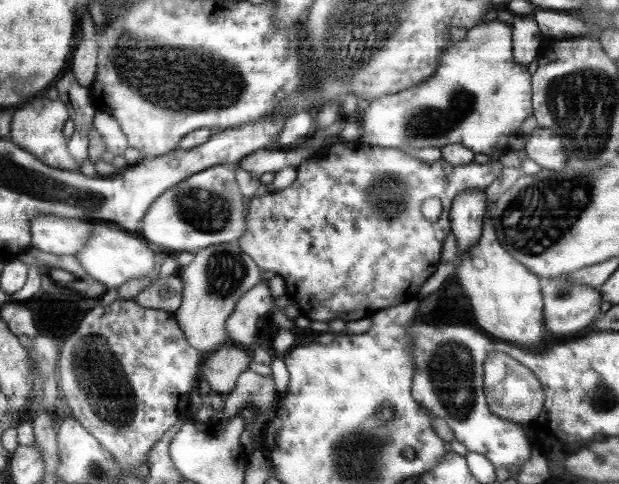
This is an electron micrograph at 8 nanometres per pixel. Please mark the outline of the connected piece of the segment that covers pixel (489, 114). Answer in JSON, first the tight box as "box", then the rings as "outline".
{"box":[359,19,533,154],"outline":[[[496,19],[475,25],[463,40],[451,42],[440,58],[438,72],[427,82],[372,100],[360,116],[359,140],[398,149],[461,144],[474,154],[503,154],[509,136],[519,135],[521,124],[533,114],[531,74],[527,68],[513,68],[513,51],[510,23]]]}

